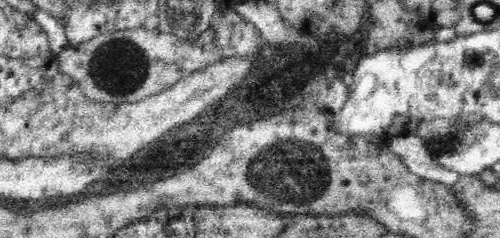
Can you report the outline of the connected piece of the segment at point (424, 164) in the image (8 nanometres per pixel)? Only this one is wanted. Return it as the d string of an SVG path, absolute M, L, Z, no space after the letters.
M401 135L386 139L387 146L392 153L402 159L408 170L420 178L433 182L440 182L452 187L461 180L461 175L452 170L446 170L438 163L434 163L432 155L423 141L413 135Z

